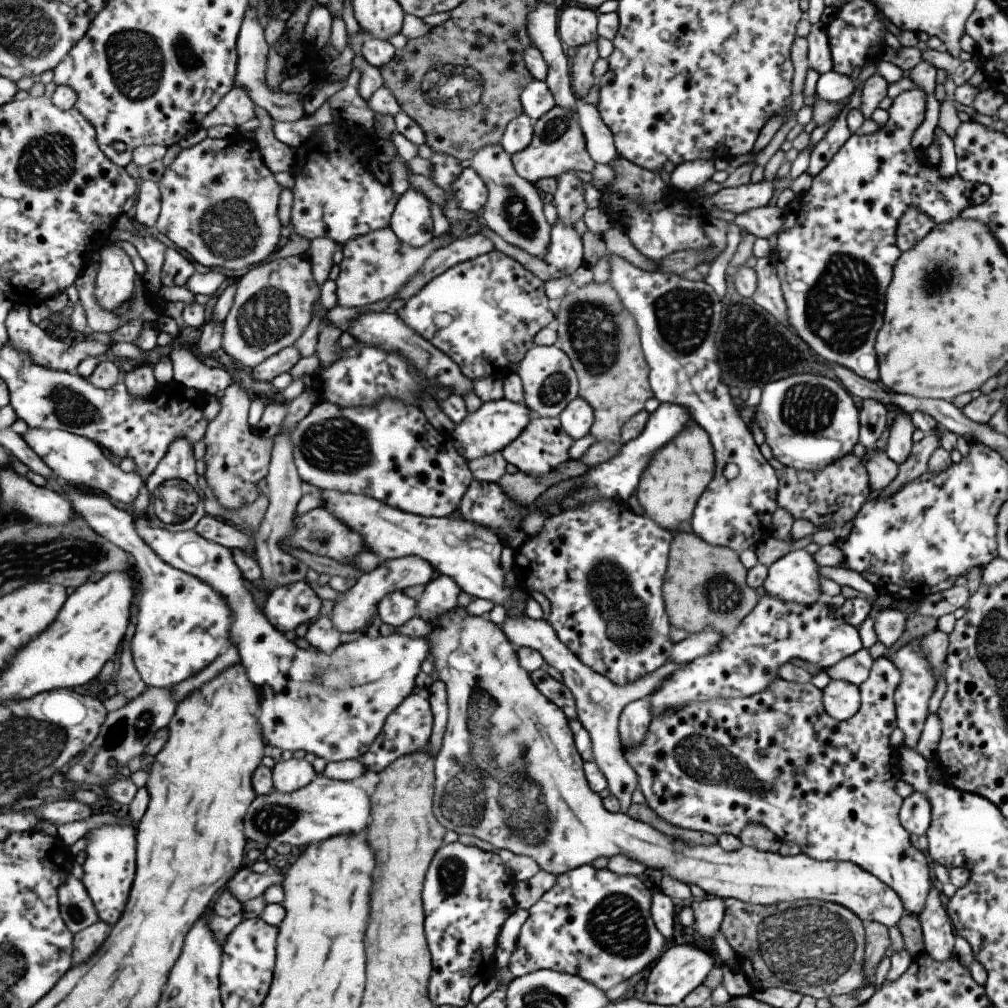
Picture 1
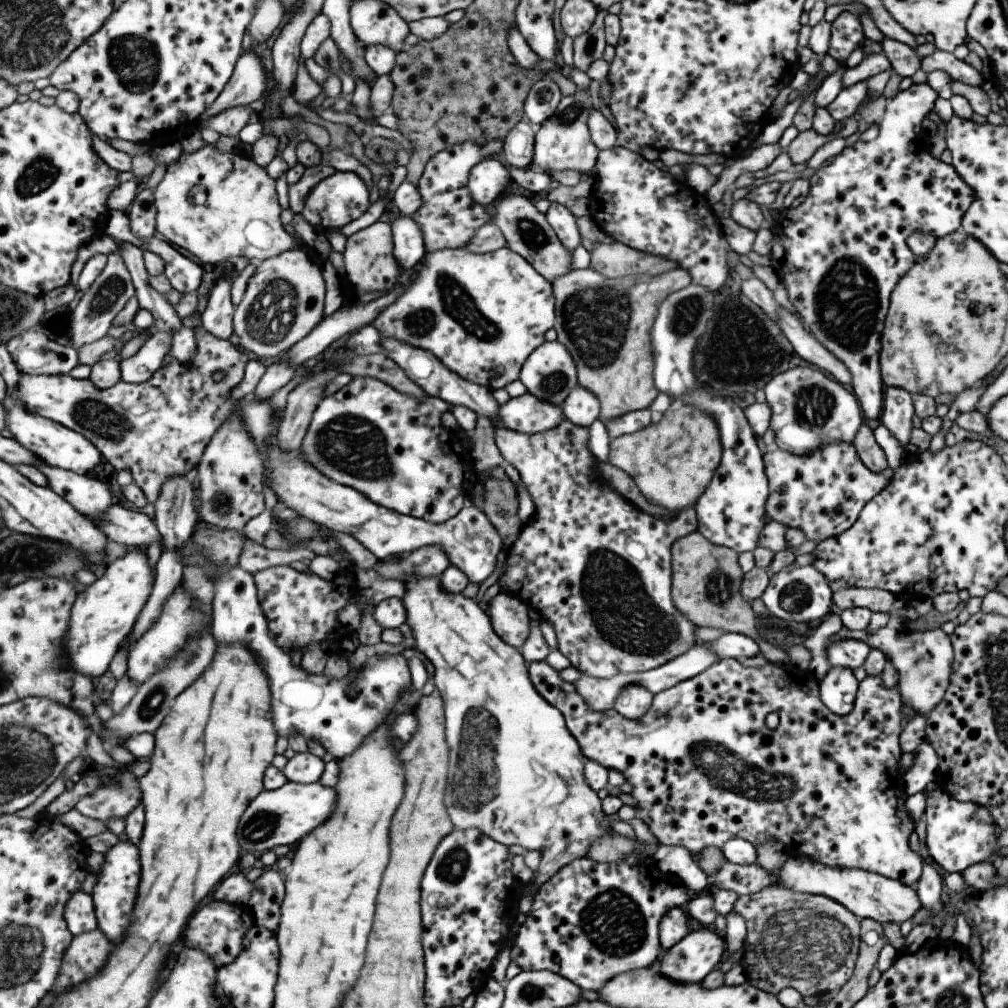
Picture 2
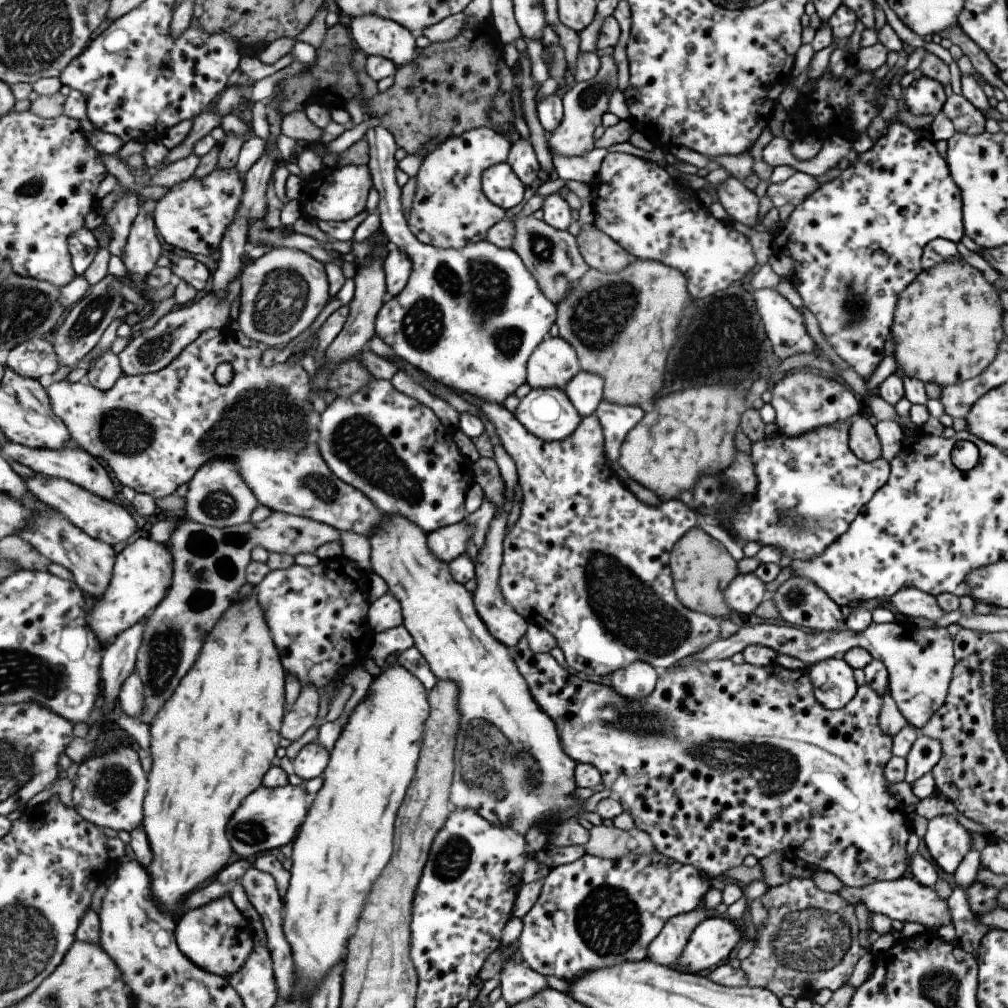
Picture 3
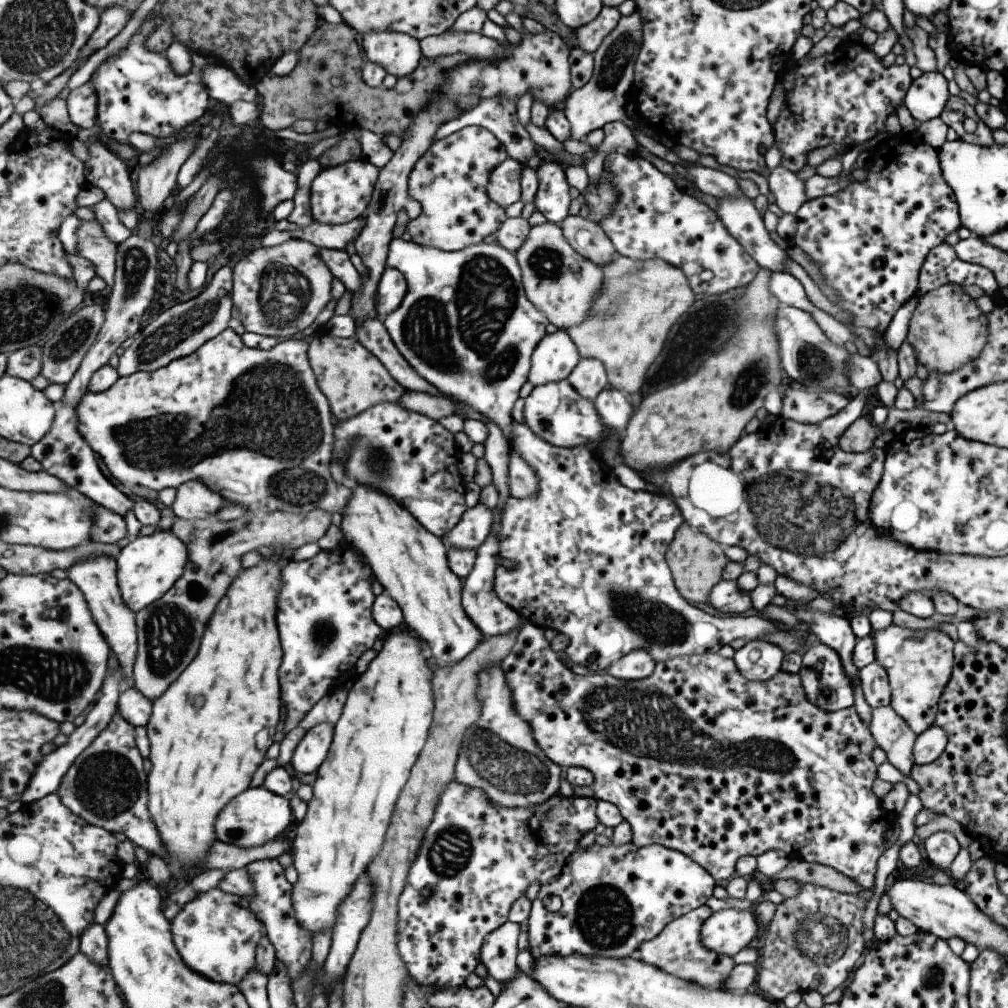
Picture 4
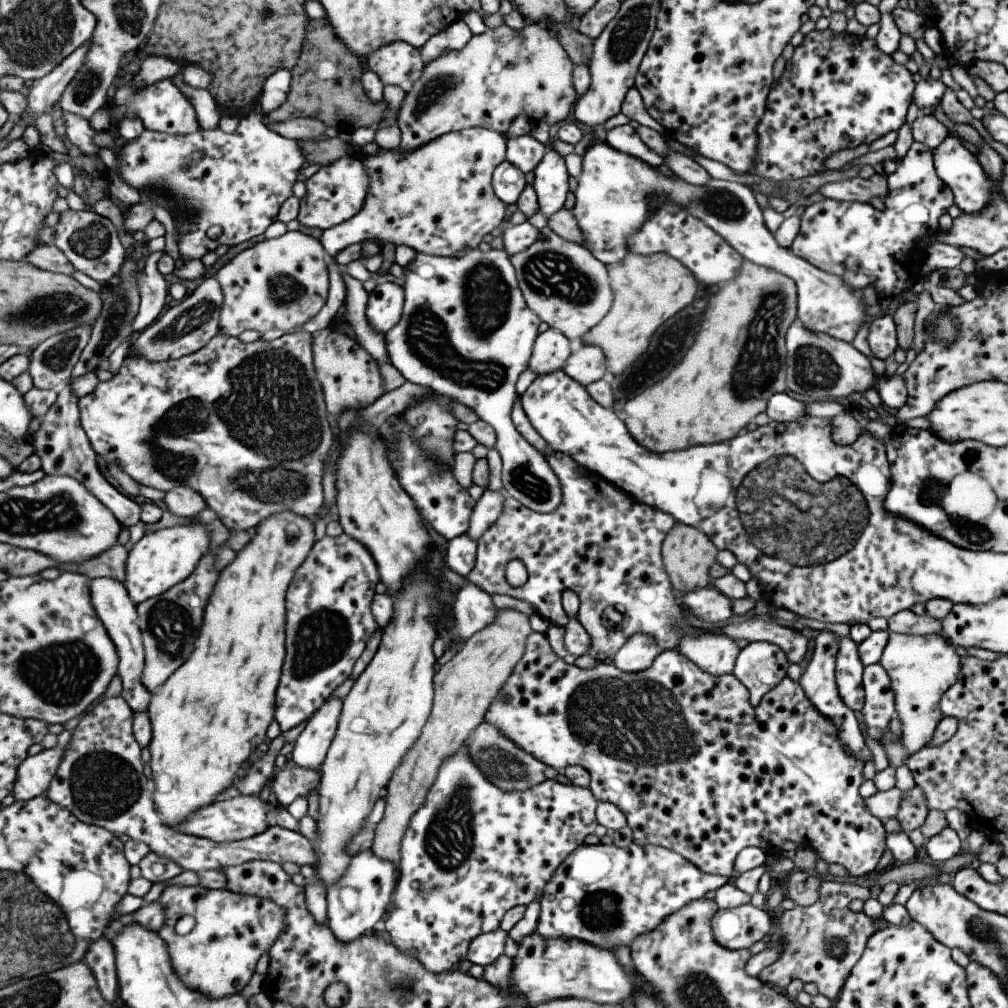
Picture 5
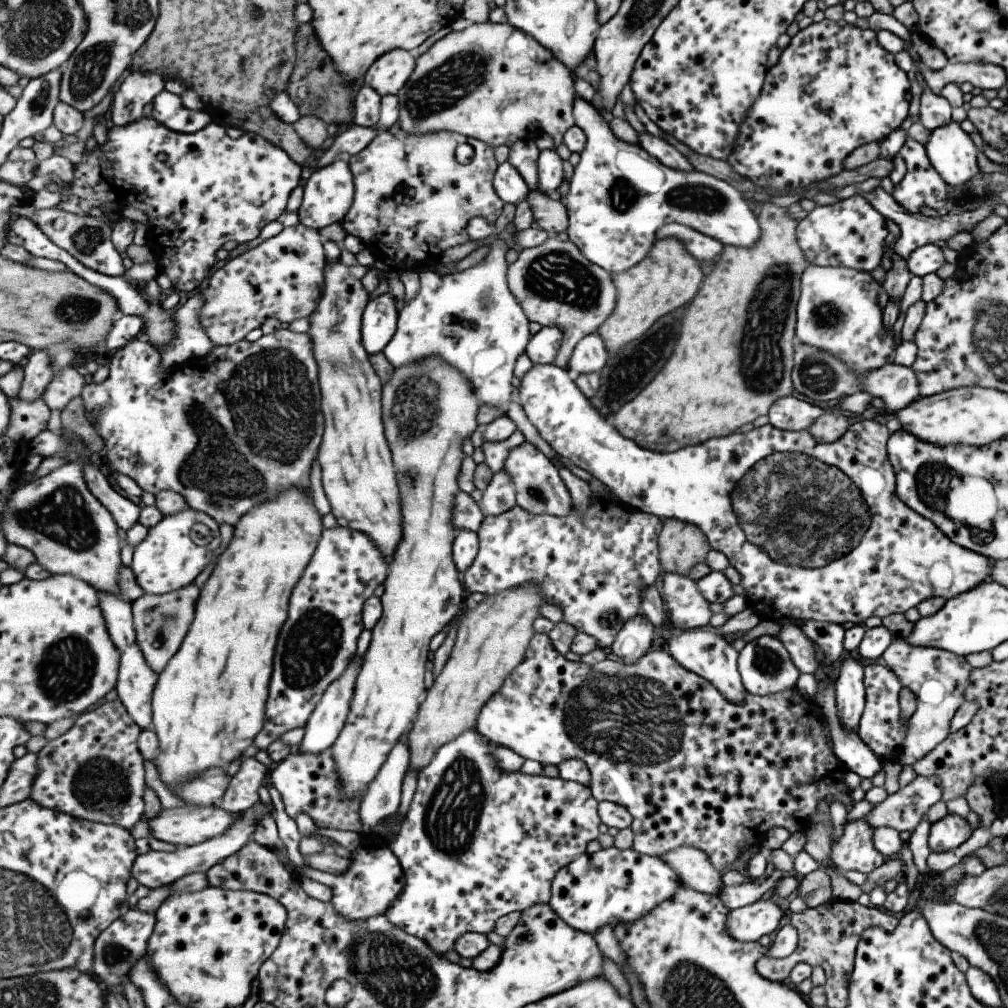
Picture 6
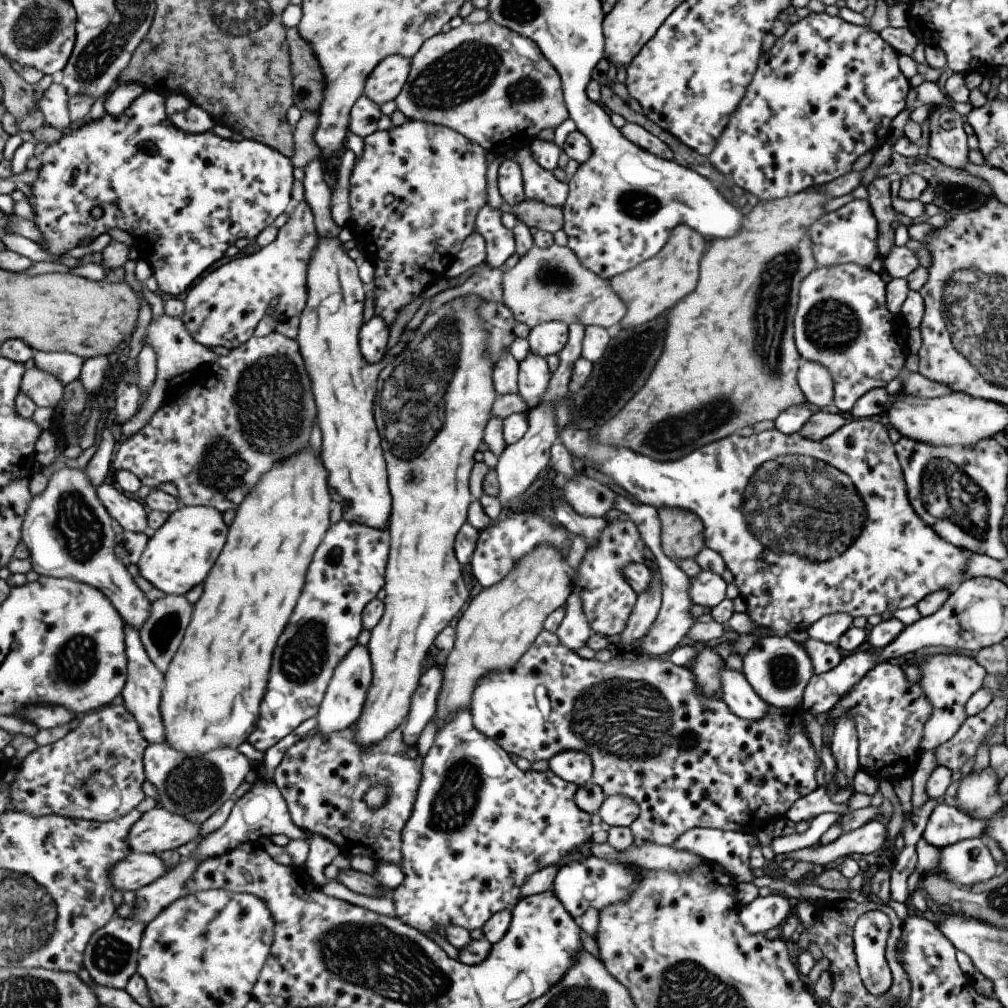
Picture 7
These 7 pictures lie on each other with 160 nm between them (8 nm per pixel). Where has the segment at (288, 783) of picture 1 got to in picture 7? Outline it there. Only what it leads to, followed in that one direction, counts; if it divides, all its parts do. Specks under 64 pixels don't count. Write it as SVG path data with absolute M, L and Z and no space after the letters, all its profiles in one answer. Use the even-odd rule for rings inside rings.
M357 645L351 649L335 669L326 696L323 699L317 716L317 726L321 734L328 735L335 731L355 725L360 719L368 697L369 689L374 681L374 668L368 645Z

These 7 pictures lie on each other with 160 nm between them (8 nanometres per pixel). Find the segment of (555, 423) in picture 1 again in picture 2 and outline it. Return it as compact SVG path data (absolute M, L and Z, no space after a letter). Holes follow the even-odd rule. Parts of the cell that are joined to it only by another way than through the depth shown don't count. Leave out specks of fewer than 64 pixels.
M563 420L554 430L539 432L538 434L527 434L507 430L505 426L494 426L495 440L502 451L506 463L511 464L519 473L521 484L530 493L536 508L534 514L525 524L519 540L507 551L506 567L500 577L498 584L504 588L503 592L511 592L520 600L531 606L540 619L549 620L556 630L559 647L557 650L564 655L570 665L580 673L585 672L593 677L601 679L611 679L619 674L647 673L649 670L658 668L665 662L678 658L686 653L696 643L694 641L694 624L689 619L683 618L683 614L674 608L673 600L670 596L671 582L673 581L672 557L670 550L679 538L690 534L698 529L697 515L693 508L679 510L677 514L670 515L669 522L654 518L651 514L641 512L634 503L624 498L606 479L602 479L598 474L598 461L593 452L589 450L589 428L575 426L569 420Z

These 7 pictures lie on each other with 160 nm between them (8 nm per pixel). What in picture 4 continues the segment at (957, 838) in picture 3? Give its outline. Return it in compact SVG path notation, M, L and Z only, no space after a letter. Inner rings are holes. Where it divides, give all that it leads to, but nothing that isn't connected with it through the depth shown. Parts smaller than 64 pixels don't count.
M941 830L933 832L931 836L927 836L923 840L923 850L925 851L925 863L927 866L947 871L960 847L953 834Z

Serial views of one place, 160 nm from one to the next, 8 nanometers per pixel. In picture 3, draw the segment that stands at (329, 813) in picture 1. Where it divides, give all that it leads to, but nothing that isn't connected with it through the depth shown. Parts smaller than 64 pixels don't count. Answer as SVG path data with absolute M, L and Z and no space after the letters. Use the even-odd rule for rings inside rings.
M261 786L242 804L235 818L231 818L231 846L234 847L236 857L255 860L263 853L278 850L286 844L293 844L298 838L299 830L311 812L313 797L304 786L283 786L271 789Z

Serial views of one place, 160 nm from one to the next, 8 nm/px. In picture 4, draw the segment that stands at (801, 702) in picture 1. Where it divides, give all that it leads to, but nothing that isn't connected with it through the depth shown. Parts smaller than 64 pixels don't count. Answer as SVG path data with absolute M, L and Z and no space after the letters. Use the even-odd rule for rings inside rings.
M533 623L525 624L519 632L514 650L511 650L511 654L503 660L502 667L510 676L511 690L515 692L515 706L518 707L518 712L523 718L529 719L530 723L534 724L538 742L553 762L565 769L582 767L595 774L594 796L599 801L615 804L621 810L621 815L631 824L633 843L637 847L659 844L686 855L692 862L709 872L717 884L723 884L735 876L735 864L741 856L749 855L756 858L771 850L781 850L790 860L800 859L807 863L831 868L838 874L851 878L861 889L870 891L874 889L875 866L886 850L885 832L889 825L893 824L892 819L897 818L898 815L885 810L879 798L871 792L871 784L876 778L877 747L867 724L857 716L854 706L837 711L820 710L805 698L801 680L797 674L777 670L769 680L764 682L746 680L743 674L739 674L732 658L725 658L718 653L695 654L656 662L651 676L637 682L615 678L610 673L597 672L597 674L579 676L559 660L557 652L546 637L546 632L547 630Z

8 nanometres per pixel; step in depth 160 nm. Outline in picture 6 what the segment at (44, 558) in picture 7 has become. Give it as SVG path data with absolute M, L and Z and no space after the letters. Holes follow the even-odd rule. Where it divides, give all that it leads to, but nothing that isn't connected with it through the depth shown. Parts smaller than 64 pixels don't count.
M68 462L51 474L17 489L7 502L1 522L7 542L31 550L37 563L51 575L71 574L89 582L98 592L122 596L119 578L122 578L121 548L124 542L119 538L120 527L106 504L88 487L81 462Z

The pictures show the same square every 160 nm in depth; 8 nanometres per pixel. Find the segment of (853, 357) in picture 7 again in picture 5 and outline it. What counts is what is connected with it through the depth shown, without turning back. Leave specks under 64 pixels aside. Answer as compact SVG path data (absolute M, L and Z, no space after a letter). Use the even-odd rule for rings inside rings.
M598 137L589 147L587 154L583 157L583 168L578 176L578 183L574 196L576 201L572 213L578 220L584 236L584 245L607 266L618 265L630 253L630 240L635 233L638 233L652 215L652 210L657 209L662 201L668 199L697 217L708 227L713 229L735 252L738 252L743 259L754 262L759 266L776 270L791 278L796 284L796 320L808 331L823 333L835 340L840 340L851 344L851 340L859 326L864 320L863 302L861 301L862 291L850 289L843 279L834 274L822 271L813 266L810 262L796 257L775 242L774 236L767 230L761 217L761 209L753 199L753 193L746 185L738 182L714 179L709 177L703 184L691 185L680 178L671 178L663 175L653 168L647 161L631 156L626 152L621 152L613 146L609 146L606 141Z

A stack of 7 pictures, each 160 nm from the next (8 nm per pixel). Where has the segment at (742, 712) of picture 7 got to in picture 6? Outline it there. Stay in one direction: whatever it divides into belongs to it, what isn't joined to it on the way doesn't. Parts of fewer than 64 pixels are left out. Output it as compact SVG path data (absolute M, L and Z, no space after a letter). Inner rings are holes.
M651 586L643 594L643 612L651 620L653 628L661 629L661 634L666 641L665 649L679 664L686 668L687 671L697 674L700 678L706 679L707 682L713 683L714 688L727 698L729 702L741 702L745 698L745 690L741 686L739 674L737 672L736 659L738 653L733 650L731 644L727 643L723 636L719 636L709 630L700 630L700 628L681 630L673 628L667 622L665 608L657 592L657 588Z

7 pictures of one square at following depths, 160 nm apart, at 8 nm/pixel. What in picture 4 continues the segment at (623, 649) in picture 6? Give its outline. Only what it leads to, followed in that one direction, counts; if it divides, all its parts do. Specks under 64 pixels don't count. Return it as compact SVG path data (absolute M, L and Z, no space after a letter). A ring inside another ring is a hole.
M645 649L633 650L631 654L627 654L625 658L621 658L619 662L615 662L608 670L608 673L614 675L615 678L622 680L645 680L649 678L654 670L656 662L651 660L651 654Z

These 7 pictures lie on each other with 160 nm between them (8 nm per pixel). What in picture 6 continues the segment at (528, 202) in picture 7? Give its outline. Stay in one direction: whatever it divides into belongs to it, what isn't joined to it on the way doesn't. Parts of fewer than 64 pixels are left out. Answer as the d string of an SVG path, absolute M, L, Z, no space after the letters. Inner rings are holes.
M541 191L531 192L527 200L533 208L535 221L542 230L551 234L561 234L569 229L569 212L561 200L545 196Z

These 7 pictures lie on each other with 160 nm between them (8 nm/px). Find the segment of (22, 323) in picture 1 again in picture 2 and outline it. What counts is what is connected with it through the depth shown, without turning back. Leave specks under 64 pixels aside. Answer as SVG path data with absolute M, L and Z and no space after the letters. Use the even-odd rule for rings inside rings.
M36 329L17 334L8 343L18 370L29 375L71 375L79 366L79 354L74 347L53 341Z

